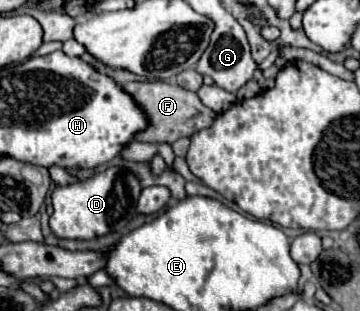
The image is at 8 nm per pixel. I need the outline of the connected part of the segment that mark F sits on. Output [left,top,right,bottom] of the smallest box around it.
[121,82,217,144]

